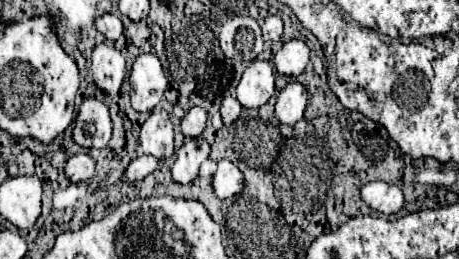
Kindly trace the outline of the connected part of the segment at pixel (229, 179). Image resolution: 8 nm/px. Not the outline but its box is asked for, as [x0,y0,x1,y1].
[212,160,244,198]

